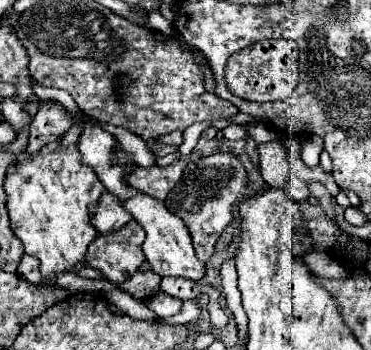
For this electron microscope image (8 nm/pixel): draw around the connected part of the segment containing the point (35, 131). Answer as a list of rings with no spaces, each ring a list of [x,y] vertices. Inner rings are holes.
[[[45,102],[41,106],[29,126],[29,142],[25,148],[27,156],[39,154],[41,146],[47,146],[49,142],[55,142],[71,128],[71,120],[65,114],[65,108],[55,102]]]

